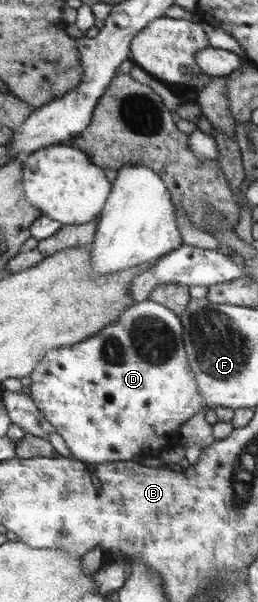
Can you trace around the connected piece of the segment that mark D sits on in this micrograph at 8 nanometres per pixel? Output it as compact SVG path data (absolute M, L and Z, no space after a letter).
M149 298L142 302L132 303L120 316L116 322L104 326L98 334L92 335L90 338L77 342L72 346L56 347L49 350L41 358L31 372L30 398L38 407L38 410L46 417L46 420L54 426L58 434L64 438L72 459L80 462L90 462L97 466L102 463L112 461L132 461L141 456L149 456L159 454L166 447L173 447L180 444L181 436L179 428L192 418L195 414L206 412L210 408L205 401L204 395L201 393L197 385L197 378L194 376L190 368L188 357L186 354L185 344L183 341L184 325L181 317L174 314L168 307L162 306L158 302L152 302Z

